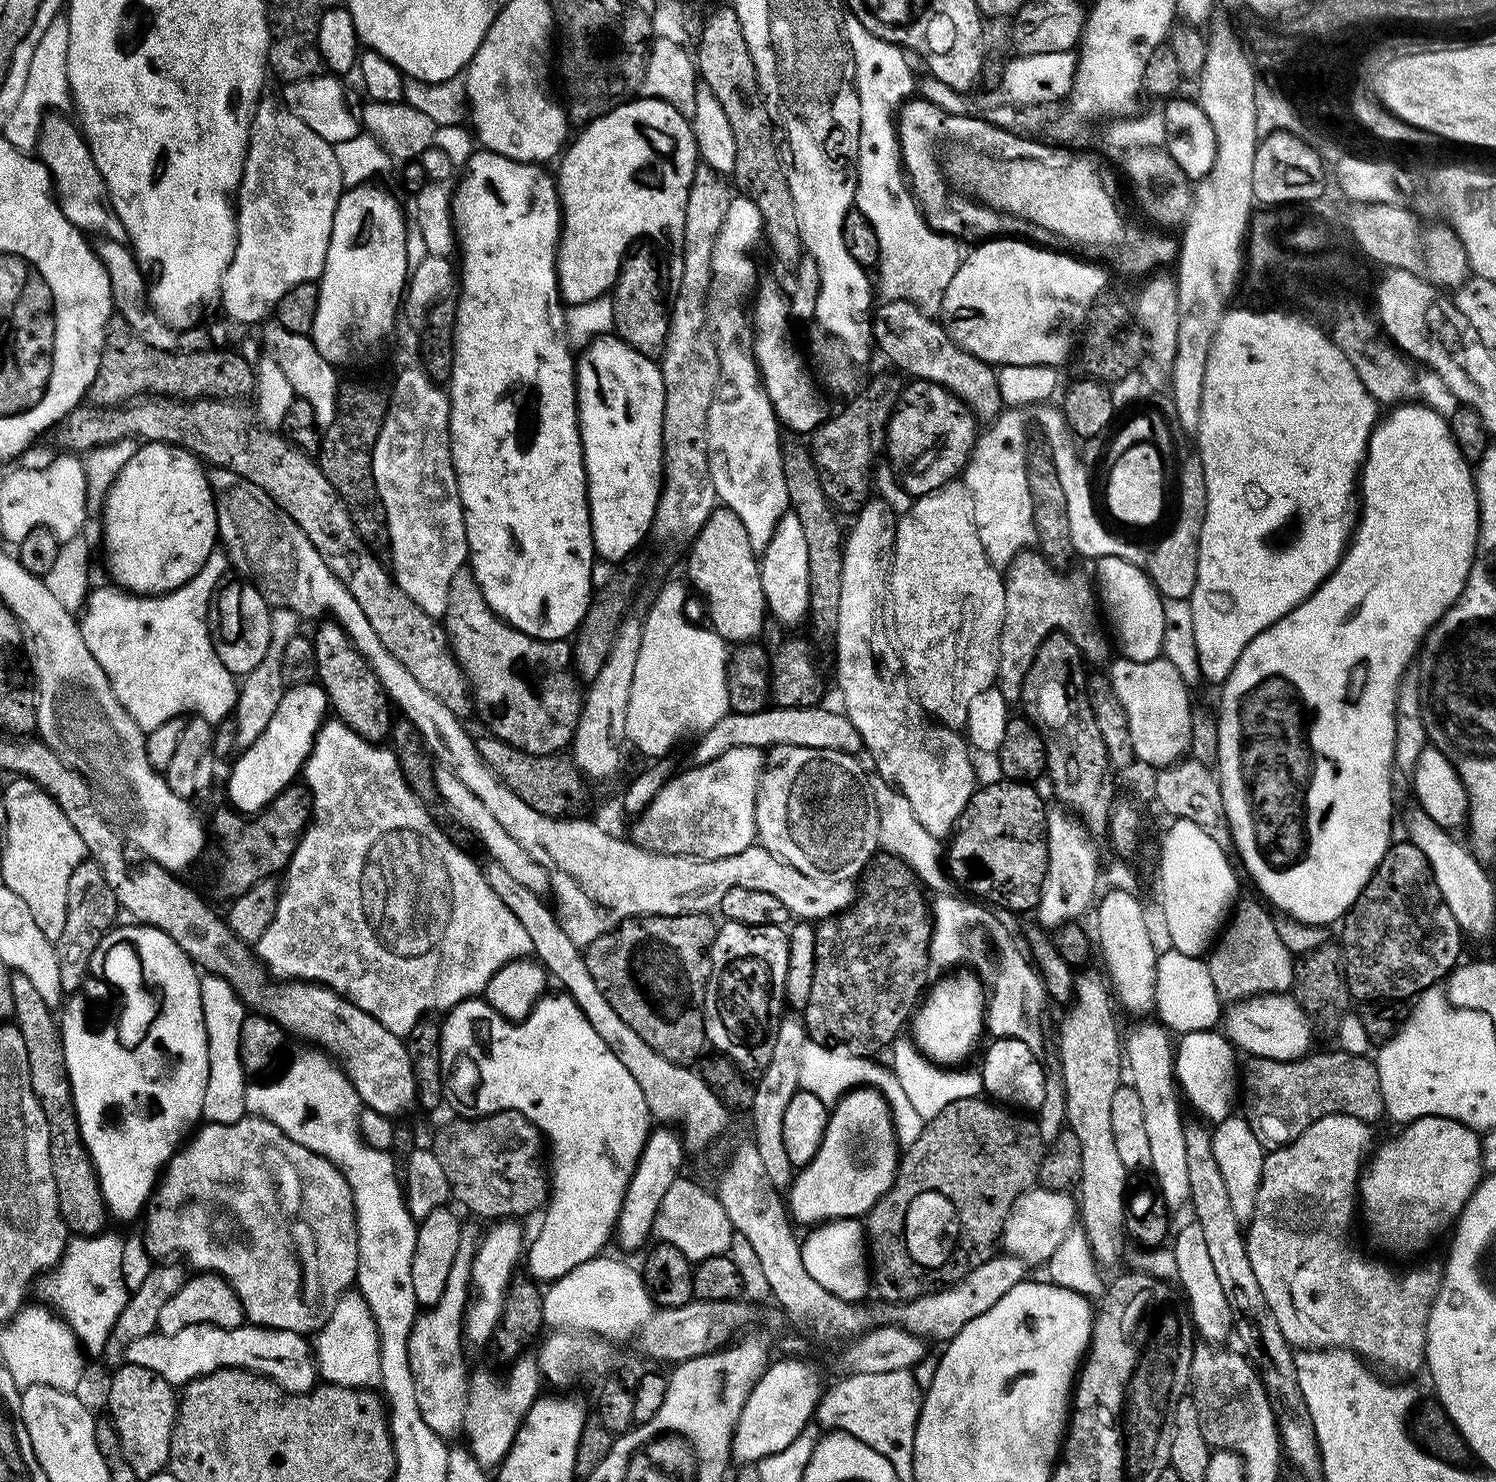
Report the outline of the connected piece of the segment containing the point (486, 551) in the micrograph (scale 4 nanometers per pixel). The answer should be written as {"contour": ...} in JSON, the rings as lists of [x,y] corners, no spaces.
{"contour":[[[487,150],[473,151],[466,165],[464,177],[458,180],[455,185],[455,192],[451,196],[451,225],[454,229],[455,239],[458,241],[458,255],[460,254],[460,266],[458,262],[458,291],[457,316],[455,329],[455,349],[453,356],[453,372],[450,383],[447,385],[448,401],[450,402],[450,438],[452,439],[452,461],[456,471],[456,481],[460,491],[460,501],[464,511],[464,525],[466,526],[466,538],[468,539],[468,560],[472,573],[476,575],[478,586],[486,598],[489,606],[501,616],[508,624],[514,625],[519,632],[524,632],[528,636],[533,636],[539,640],[563,640],[571,637],[584,621],[584,615],[588,612],[588,606],[592,602],[594,595],[594,583],[592,584],[592,560],[594,561],[594,549],[592,547],[592,523],[588,513],[588,476],[584,472],[584,447],[580,441],[580,422],[576,415],[576,360],[574,359],[574,349],[569,344],[565,335],[565,305],[560,299],[560,288],[556,284],[556,248],[559,246],[561,229],[561,206],[557,192],[557,181],[553,173],[547,172],[547,167],[536,162],[525,162],[522,160],[512,160],[508,156],[503,156],[497,152]]]}

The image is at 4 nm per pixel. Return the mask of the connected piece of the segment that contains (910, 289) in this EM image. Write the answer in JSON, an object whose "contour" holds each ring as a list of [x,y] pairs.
{"contour":[[[851,14],[845,15],[844,32],[848,36],[848,45],[852,47],[852,57],[854,58],[854,66],[856,67],[856,93],[858,94],[858,102],[860,103],[860,137],[858,138],[858,170],[856,171],[856,202],[855,211],[866,214],[866,218],[870,222],[870,226],[874,226],[874,234],[878,234],[878,246],[880,247],[880,263],[878,265],[878,273],[880,272],[880,284],[878,280],[878,292],[884,295],[885,301],[905,300],[916,305],[920,311],[925,312],[927,316],[936,318],[940,316],[940,303],[946,294],[946,286],[950,286],[950,278],[954,278],[954,274],[958,270],[962,259],[961,245],[953,240],[951,236],[943,236],[941,232],[936,232],[924,220],[924,216],[920,213],[920,207],[917,206],[915,198],[912,196],[912,190],[906,183],[904,175],[904,165],[900,163],[900,143],[896,137],[896,117],[898,109],[905,100],[909,99],[917,91],[917,77],[912,77],[912,68],[908,65],[909,57],[906,55],[905,49],[899,44],[891,44],[882,38],[878,38],[874,34],[870,34],[870,30],[866,30],[866,26],[862,26],[862,22],[858,22],[858,18]]]}

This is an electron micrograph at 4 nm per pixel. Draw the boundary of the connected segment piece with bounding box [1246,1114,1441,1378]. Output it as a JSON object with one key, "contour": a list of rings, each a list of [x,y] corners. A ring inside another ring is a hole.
{"contour":[[[1326,1114],[1326,1118],[1318,1118],[1314,1126],[1310,1126],[1297,1140],[1290,1141],[1289,1144],[1281,1144],[1273,1147],[1264,1158],[1264,1173],[1258,1186],[1258,1198],[1254,1206],[1254,1214],[1246,1224],[1246,1243],[1248,1246],[1248,1257],[1250,1266],[1254,1270],[1254,1278],[1258,1278],[1258,1286],[1274,1314],[1278,1318],[1278,1326],[1282,1334],[1288,1339],[1289,1344],[1296,1350],[1323,1350],[1325,1348],[1347,1348],[1348,1351],[1356,1353],[1369,1365],[1375,1366],[1381,1373],[1393,1372],[1393,1377],[1412,1376],[1416,1371],[1425,1367],[1424,1347],[1428,1341],[1428,1319],[1432,1304],[1436,1301],[1436,1291],[1440,1288],[1441,1273],[1432,1268],[1412,1268],[1405,1276],[1399,1276],[1388,1264],[1375,1264],[1368,1256],[1363,1256],[1358,1249],[1352,1245],[1352,1219],[1358,1216],[1358,1185],[1362,1175],[1362,1169],[1366,1164],[1366,1157],[1369,1155],[1372,1144],[1373,1125],[1366,1120],[1350,1118],[1350,1114]],[[1292,1292],[1300,1292],[1300,1316],[1296,1316],[1290,1296]]]}

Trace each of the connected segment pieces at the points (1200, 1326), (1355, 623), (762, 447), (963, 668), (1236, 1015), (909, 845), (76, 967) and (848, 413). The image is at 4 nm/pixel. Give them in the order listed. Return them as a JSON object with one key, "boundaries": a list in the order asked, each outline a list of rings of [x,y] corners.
{"boundaries":[[[[1195,1222],[1188,1225],[1171,1241],[1174,1262],[1178,1262],[1176,1280],[1186,1297],[1186,1307],[1190,1313],[1190,1324],[1200,1331],[1201,1341],[1224,1340],[1234,1332],[1230,1302],[1226,1302],[1226,1294],[1222,1294],[1222,1285],[1218,1282],[1218,1273],[1214,1270],[1214,1262],[1210,1262],[1210,1254],[1206,1250],[1202,1230]]],[[[1405,402],[1403,404],[1397,404],[1389,411],[1392,413],[1385,420],[1384,417],[1377,419],[1376,427],[1373,428],[1368,439],[1368,452],[1364,455],[1364,466],[1360,470],[1360,478],[1358,481],[1358,512],[1360,517],[1352,533],[1351,541],[1348,547],[1344,549],[1344,557],[1341,558],[1340,563],[1336,565],[1336,568],[1329,574],[1328,578],[1323,580],[1297,608],[1290,610],[1290,614],[1278,618],[1278,622],[1271,624],[1266,630],[1262,630],[1262,634],[1258,634],[1258,638],[1254,638],[1246,646],[1246,650],[1242,650],[1238,662],[1233,666],[1232,672],[1222,685],[1222,691],[1224,693],[1220,696],[1220,721],[1216,724],[1217,765],[1215,764],[1215,767],[1218,769],[1218,779],[1220,789],[1222,790],[1222,806],[1226,806],[1226,818],[1230,822],[1234,852],[1240,855],[1240,860],[1244,863],[1244,868],[1248,871],[1249,878],[1256,883],[1257,890],[1265,897],[1260,896],[1277,913],[1285,916],[1293,916],[1294,919],[1300,921],[1302,924],[1335,925],[1335,920],[1337,923],[1343,917],[1344,913],[1351,908],[1352,904],[1358,898],[1358,894],[1362,894],[1362,890],[1366,886],[1366,882],[1370,882],[1370,878],[1374,874],[1378,862],[1382,862],[1386,850],[1393,843],[1392,776],[1394,777],[1394,765],[1392,759],[1394,758],[1394,730],[1396,729],[1396,699],[1398,698],[1400,682],[1404,679],[1405,672],[1409,671],[1411,664],[1408,663],[1411,660],[1413,663],[1417,659],[1418,649],[1423,645],[1428,631],[1443,618],[1446,610],[1450,610],[1454,606],[1456,599],[1464,593],[1464,587],[1472,569],[1472,560],[1476,557],[1476,540],[1480,537],[1480,501],[1476,498],[1476,481],[1474,479],[1473,469],[1470,467],[1469,461],[1465,460],[1463,454],[1458,450],[1456,440],[1452,436],[1452,431],[1448,428],[1447,419],[1443,415],[1440,417],[1434,409],[1427,408],[1426,405],[1420,403]]],[[[733,195],[726,218],[718,230],[718,238],[714,238],[708,291],[708,326],[716,340],[720,367],[720,381],[708,415],[710,478],[714,482],[717,501],[742,518],[750,546],[757,554],[763,553],[777,522],[790,508],[783,473],[782,425],[772,409],[764,381],[760,379],[760,367],[753,351],[754,324],[750,319],[750,301],[757,288],[756,260],[752,251],[756,243],[761,243],[763,235],[764,223],[762,214],[758,214],[758,206],[754,206],[748,196]]],[[[954,479],[930,494],[915,497],[911,503],[908,513],[904,517],[901,515],[896,521],[896,547],[892,553],[892,570],[888,574],[887,599],[892,600],[892,608],[890,604],[890,624],[894,629],[894,643],[899,651],[900,660],[904,663],[904,672],[908,675],[908,682],[917,702],[921,704],[933,720],[946,725],[948,728],[960,730],[964,728],[966,714],[970,714],[970,701],[977,694],[982,694],[982,690],[993,687],[996,682],[996,654],[1000,642],[1000,631],[1004,625],[1004,615],[1006,614],[1004,576],[1001,569],[989,560],[987,552],[983,548],[982,539],[979,538],[978,530],[975,528],[971,494],[968,493],[963,482]]],[[[1288,994],[1251,996],[1229,1007],[1222,1016],[1222,1031],[1241,1053],[1248,1052],[1244,1054],[1249,1057],[1298,1060],[1309,1055],[1313,1047],[1314,1029],[1308,1023],[1308,1016],[1300,1009],[1300,1003]]],[[[879,776],[871,779],[872,793],[875,794],[875,806],[878,810],[879,847],[887,854],[896,856],[904,861],[909,869],[917,876],[917,881],[926,884],[933,893],[947,895],[952,887],[951,881],[945,872],[944,844],[919,822],[914,810],[911,809],[910,800],[899,789]]],[[[86,858],[74,866],[66,886],[66,926],[62,926],[62,934],[54,941],[61,993],[75,993],[76,987],[86,980],[90,958],[104,933],[113,927],[112,915],[115,912],[118,912],[116,899],[96,863]]],[[[895,371],[892,372],[874,377],[865,386],[864,393],[862,388],[859,394],[853,395],[845,403],[849,404],[837,416],[829,415],[811,437],[810,449],[821,478],[822,490],[837,513],[854,514],[869,499],[876,451],[885,447],[888,419],[892,417],[905,386],[905,381]]]]}

